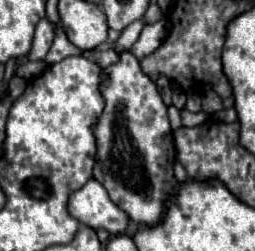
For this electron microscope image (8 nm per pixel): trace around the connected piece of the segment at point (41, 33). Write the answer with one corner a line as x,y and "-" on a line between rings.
40,20
38,26
36,26
36,32
34,32
34,40
32,40
32,48
30,48
30,54
28,58
30,60
42,60
52,44
52,38
54,38
54,26
48,22
48,20

